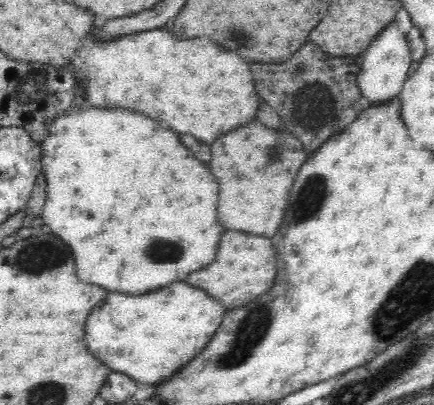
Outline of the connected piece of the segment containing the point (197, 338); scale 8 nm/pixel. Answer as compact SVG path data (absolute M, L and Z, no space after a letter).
M173 281L157 291L149 291L143 295L129 295L129 293L115 293L109 291L103 301L89 313L85 321L85 341L95 357L99 357L107 367L119 373L131 375L135 381L155 383L161 377L179 369L179 365L187 363L215 333L221 323L221 303L207 295L203 289L195 289L185 285L185 281Z

